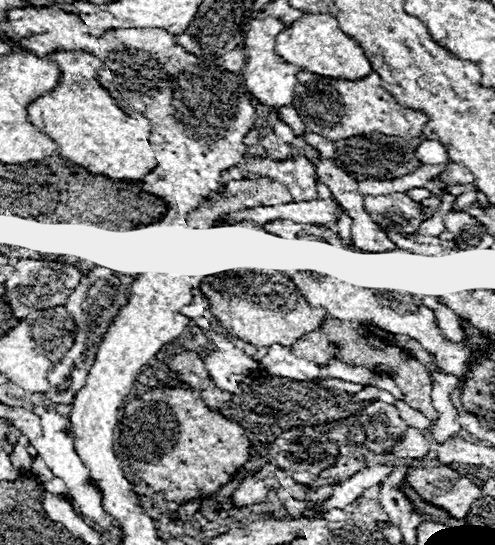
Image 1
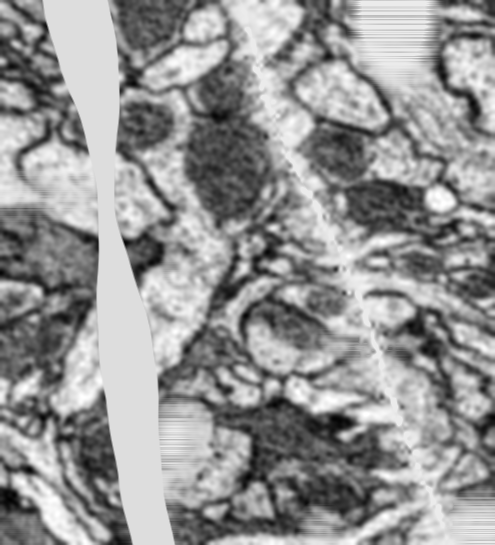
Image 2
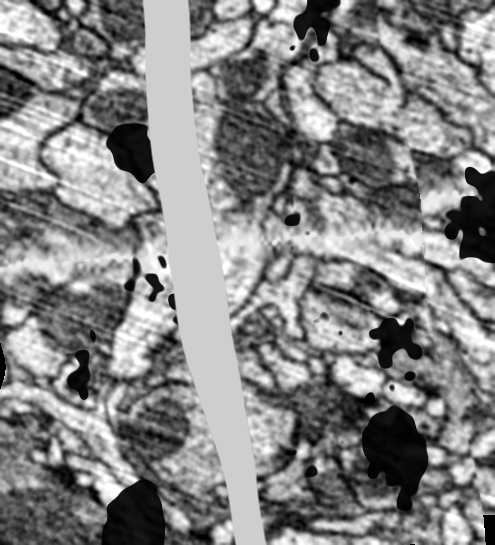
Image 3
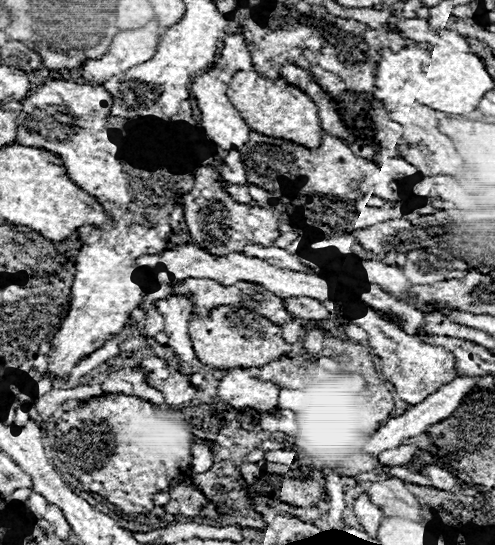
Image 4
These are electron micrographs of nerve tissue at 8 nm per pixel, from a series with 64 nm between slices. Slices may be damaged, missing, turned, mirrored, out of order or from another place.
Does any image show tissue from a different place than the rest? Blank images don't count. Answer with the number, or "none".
none

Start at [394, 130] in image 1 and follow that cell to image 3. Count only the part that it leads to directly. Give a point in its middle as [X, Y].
[376, 159]

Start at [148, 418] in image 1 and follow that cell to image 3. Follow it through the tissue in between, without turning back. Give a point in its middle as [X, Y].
[182, 433]

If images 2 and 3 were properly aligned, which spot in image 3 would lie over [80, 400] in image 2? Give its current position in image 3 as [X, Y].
[129, 375]

